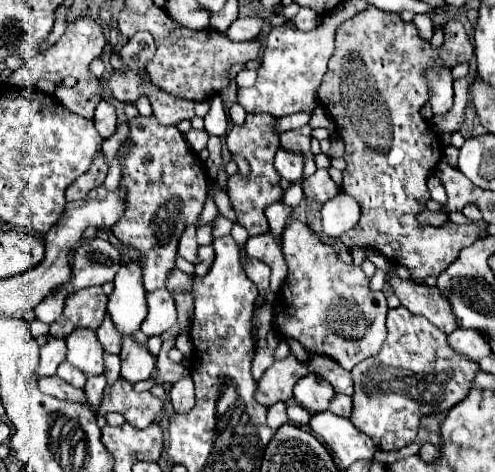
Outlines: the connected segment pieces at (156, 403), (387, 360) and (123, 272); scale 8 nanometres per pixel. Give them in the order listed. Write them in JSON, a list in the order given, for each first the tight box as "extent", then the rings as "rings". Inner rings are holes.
[{"extent":[97,378,163,428],"rings":[[[119,378],[113,386],[105,386],[103,400],[97,408],[99,416],[107,412],[119,412],[125,420],[137,428],[147,428],[147,424],[155,422],[163,410],[163,400],[153,396],[151,392],[135,392],[127,380]]]},{"extent":[351,306,479,450],"rings":[[[403,306],[389,310],[387,332],[389,336],[381,352],[373,358],[365,358],[353,368],[355,394],[353,394],[351,422],[357,430],[367,434],[379,450],[399,450],[417,438],[421,416],[431,416],[431,414],[445,416],[447,410],[451,410],[451,406],[455,406],[469,394],[471,378],[475,378],[479,368],[475,366],[475,360],[463,358],[463,354],[455,354],[447,346],[447,336],[437,326],[433,326],[425,316],[411,314]]]},{"extent":[107,262,147,334],"rings":[[[127,262],[115,276],[115,290],[109,296],[107,312],[121,334],[135,334],[147,314],[143,278],[135,262]]]}]

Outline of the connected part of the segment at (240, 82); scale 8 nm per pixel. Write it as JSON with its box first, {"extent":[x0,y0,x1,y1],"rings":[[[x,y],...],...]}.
{"extent":[235,70,257,88],"rings":[[[241,70],[239,74],[237,74],[237,78],[235,78],[235,82],[237,82],[237,86],[239,88],[249,88],[249,86],[253,86],[255,84],[255,78],[257,78],[257,72],[255,70]]]}

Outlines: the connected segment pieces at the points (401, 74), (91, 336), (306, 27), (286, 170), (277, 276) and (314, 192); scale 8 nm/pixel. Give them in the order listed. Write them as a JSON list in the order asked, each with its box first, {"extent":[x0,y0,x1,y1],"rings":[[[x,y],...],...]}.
[{"extent":[319,6,479,280],"rings":[[[369,6],[363,12],[357,12],[353,18],[345,20],[335,34],[335,52],[329,60],[329,70],[319,84],[319,102],[331,114],[337,132],[345,144],[345,162],[347,168],[343,172],[341,190],[353,196],[361,204],[361,220],[347,234],[341,234],[341,242],[345,246],[373,248],[383,252],[393,264],[405,266],[411,274],[411,280],[439,276],[455,258],[459,250],[475,242],[479,234],[477,224],[457,225],[448,222],[442,227],[421,224],[417,214],[427,206],[429,190],[427,178],[433,174],[435,166],[443,158],[443,146],[431,126],[421,118],[419,108],[429,100],[429,84],[425,80],[425,72],[431,64],[441,62],[439,66],[453,68],[461,62],[469,62],[473,58],[473,44],[461,22],[449,20],[445,26],[445,42],[441,48],[433,48],[429,42],[423,42],[413,24],[401,20],[395,12],[385,12],[375,6]]]},{"extent":[67,330,103,376],"rings":[[[73,330],[67,336],[67,360],[77,366],[85,376],[103,374],[103,346],[99,338],[95,338],[95,330]]]},{"extent":[291,7,318,31],"rings":[[[301,7],[298,14],[291,19],[296,27],[301,31],[309,31],[318,26],[318,15],[307,7]]]},{"extent":[275,148,305,182],"rings":[[[279,148],[275,154],[275,168],[285,180],[291,180],[291,182],[301,180],[303,164],[305,164],[305,156],[301,152],[289,152]]]},{"extent":[247,232,287,293],"rings":[[[271,232],[253,236],[247,240],[247,254],[251,258],[257,258],[271,266],[271,290],[278,293],[283,280],[287,278],[287,264],[283,260],[283,250],[281,250],[281,240],[277,240]]]},{"extent":[303,170,339,202],"rings":[[[317,170],[313,176],[303,180],[303,192],[307,198],[313,198],[317,202],[327,202],[339,192],[339,186],[331,180],[327,170]]]}]

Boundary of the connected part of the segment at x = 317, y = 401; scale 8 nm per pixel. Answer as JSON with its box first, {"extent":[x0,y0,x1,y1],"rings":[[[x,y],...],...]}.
{"extent":[295,374,335,414],"rings":[[[307,374],[295,384],[295,400],[311,414],[327,410],[333,396],[335,396],[333,386],[325,378],[319,378],[317,374]]]}

